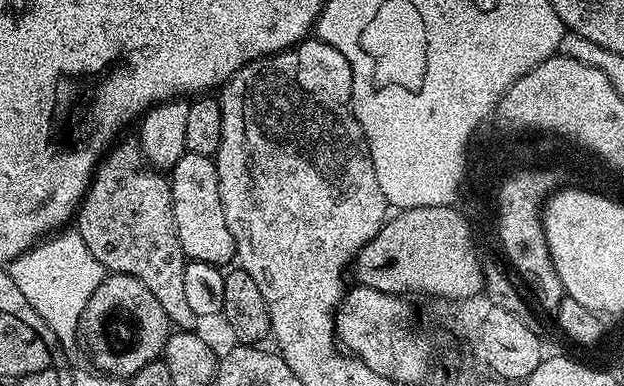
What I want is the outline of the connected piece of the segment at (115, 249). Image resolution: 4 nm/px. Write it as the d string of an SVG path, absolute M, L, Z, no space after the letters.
M137 140L124 141L115 144L94 170L94 178L78 207L76 232L80 239L84 239L84 247L88 247L88 251L92 251L92 255L96 255L96 259L110 273L123 273L140 279L140 283L144 283L144 287L148 287L148 291L156 295L160 307L164 307L164 315L168 315L175 330L193 330L199 324L200 318L192 315L184 291L184 267L188 258L180 247L180 235L176 231L169 180L148 164Z

